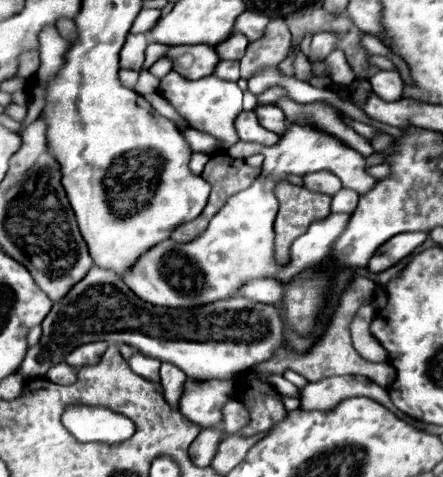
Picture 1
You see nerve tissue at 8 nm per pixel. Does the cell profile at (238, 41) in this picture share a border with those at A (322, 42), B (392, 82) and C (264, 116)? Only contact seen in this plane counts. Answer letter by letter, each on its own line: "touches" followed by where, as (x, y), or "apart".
A: apart
B: apart
C: apart

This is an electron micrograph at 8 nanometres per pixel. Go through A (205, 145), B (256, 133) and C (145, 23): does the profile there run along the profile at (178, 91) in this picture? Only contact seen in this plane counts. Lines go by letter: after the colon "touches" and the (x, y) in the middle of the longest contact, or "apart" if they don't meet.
A: touches (206, 133)
B: touches (236, 126)
C: apart

